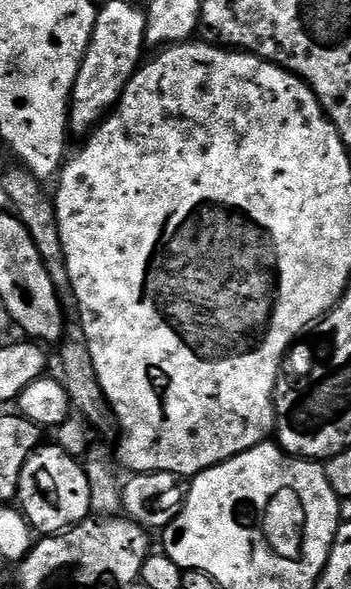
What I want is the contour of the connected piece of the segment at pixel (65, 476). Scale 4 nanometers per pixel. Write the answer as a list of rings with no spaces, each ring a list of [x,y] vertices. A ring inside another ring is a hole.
[[[43,443],[26,460],[20,471],[17,504],[35,534],[64,533],[73,525],[91,516],[92,491],[88,475],[82,469],[79,458],[66,453],[57,443]],[[22,504],[22,505],[21,505]]]

